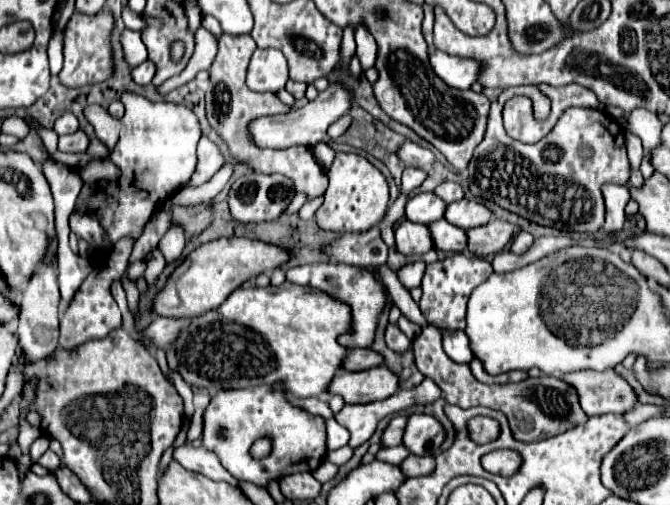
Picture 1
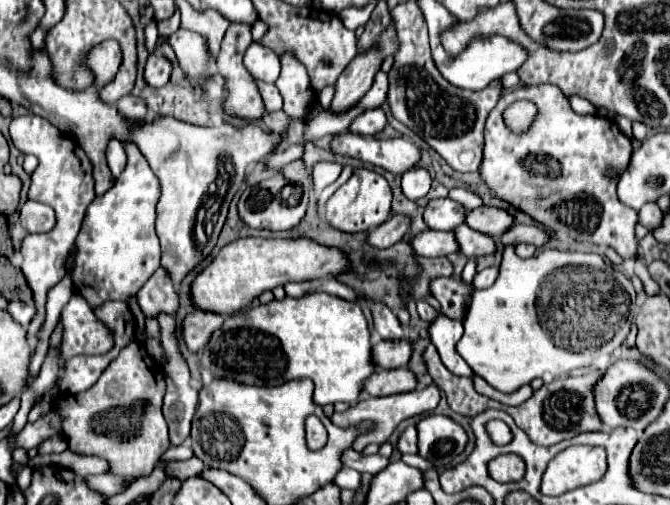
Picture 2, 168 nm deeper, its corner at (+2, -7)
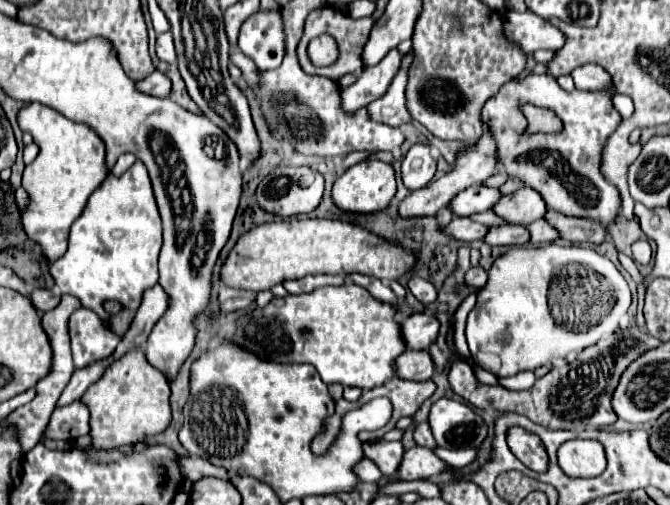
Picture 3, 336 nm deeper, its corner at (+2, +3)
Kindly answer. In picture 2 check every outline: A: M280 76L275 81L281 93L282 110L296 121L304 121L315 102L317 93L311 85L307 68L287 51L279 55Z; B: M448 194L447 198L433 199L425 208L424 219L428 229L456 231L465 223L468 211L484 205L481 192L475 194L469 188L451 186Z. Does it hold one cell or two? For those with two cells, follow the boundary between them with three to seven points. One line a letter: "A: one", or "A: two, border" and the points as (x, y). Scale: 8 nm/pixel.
A: one
B: two, border (447, 197), (461, 203), (468, 210)

